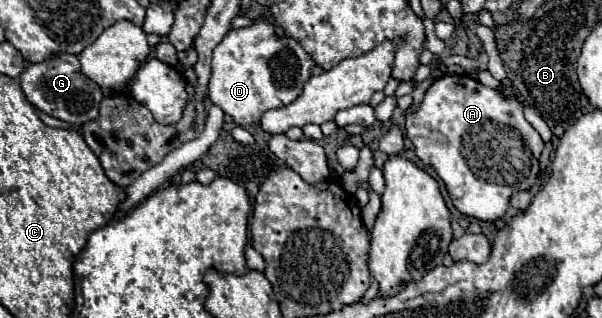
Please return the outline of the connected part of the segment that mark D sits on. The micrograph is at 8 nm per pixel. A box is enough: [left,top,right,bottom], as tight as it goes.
[208,17,314,127]

